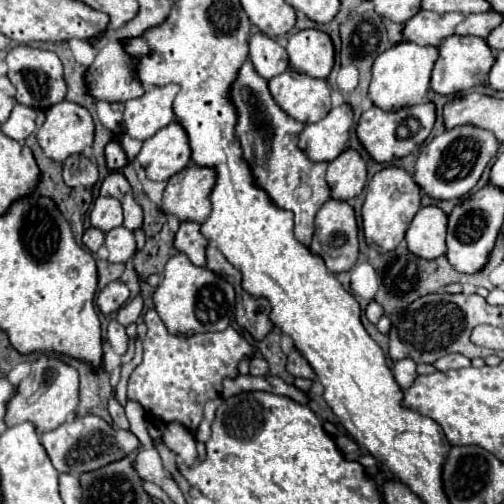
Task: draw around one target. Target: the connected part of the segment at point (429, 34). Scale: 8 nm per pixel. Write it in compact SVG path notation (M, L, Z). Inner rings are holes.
M421 11L413 19L407 21L403 37L417 45L439 45L443 39L455 33L455 27L465 19L463 13L445 13L439 15L435 11Z

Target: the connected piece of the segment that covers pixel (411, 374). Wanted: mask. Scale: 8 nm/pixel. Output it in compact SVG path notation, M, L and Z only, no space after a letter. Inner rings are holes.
M401 359L401 361L395 361L393 363L393 375L395 375L395 381L405 389L413 383L413 379L417 377L417 371L415 371L415 361L413 359Z

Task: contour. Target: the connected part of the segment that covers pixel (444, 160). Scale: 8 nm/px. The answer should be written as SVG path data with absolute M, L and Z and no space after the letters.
M471 125L445 129L441 135L433 137L429 145L419 153L413 179L431 199L463 197L477 185L481 173L485 171L489 161L497 155L497 149L499 149L499 141L487 129L479 129Z

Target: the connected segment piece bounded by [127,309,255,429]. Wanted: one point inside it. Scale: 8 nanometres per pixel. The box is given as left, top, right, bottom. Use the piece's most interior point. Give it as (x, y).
(178, 375)

